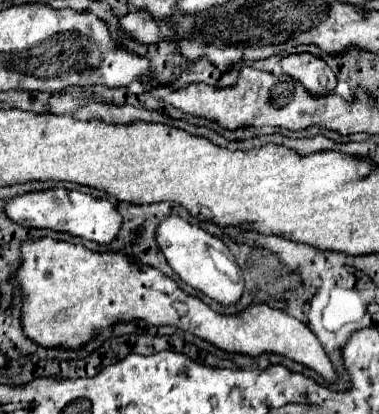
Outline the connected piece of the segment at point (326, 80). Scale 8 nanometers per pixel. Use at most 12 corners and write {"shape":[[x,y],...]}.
{"shape":[[312,54],[284,56],[280,66],[312,96],[338,84],[332,68]]}

